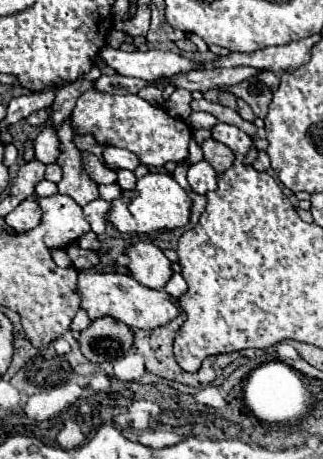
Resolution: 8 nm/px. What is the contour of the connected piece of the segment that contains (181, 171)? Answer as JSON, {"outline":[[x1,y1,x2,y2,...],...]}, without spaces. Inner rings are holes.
{"outline":[[185,160,185,162,179,162,177,168,175,168,175,172,173,172,173,178,175,178,175,180,179,182,179,186,185,188,185,190,189,190,189,184,187,184,187,168,189,168,189,162]]}

